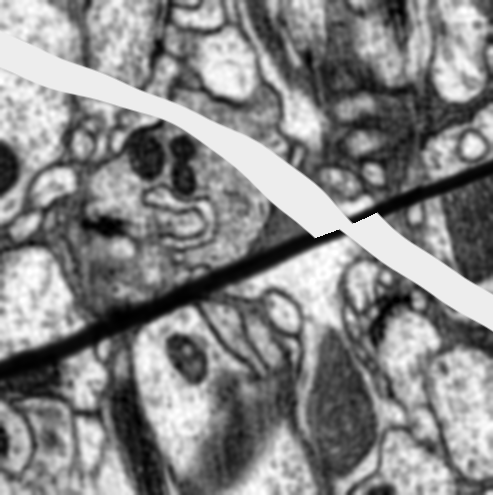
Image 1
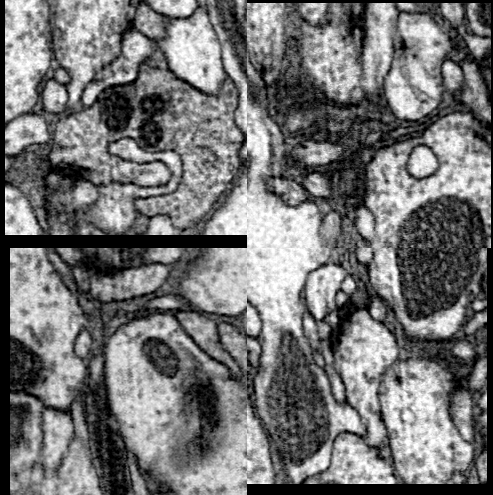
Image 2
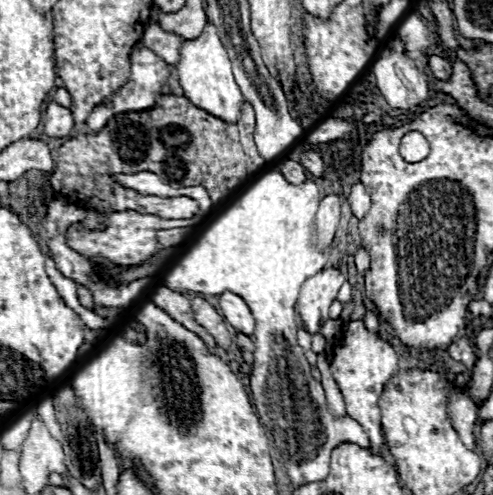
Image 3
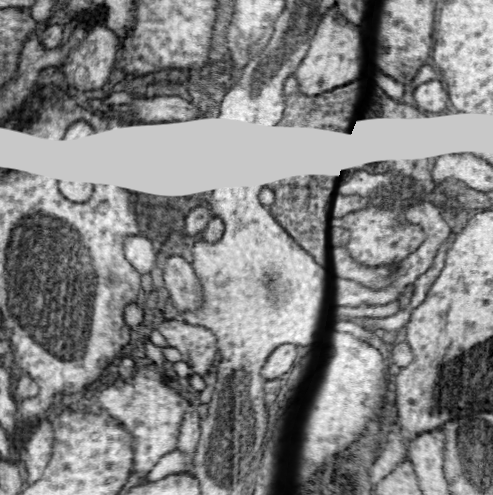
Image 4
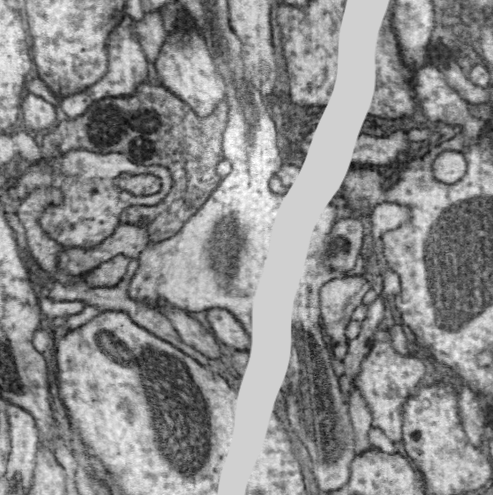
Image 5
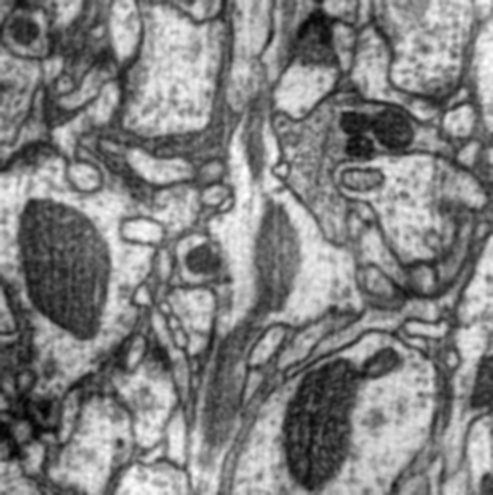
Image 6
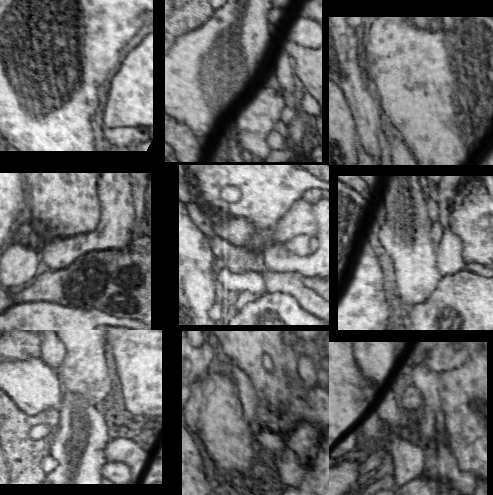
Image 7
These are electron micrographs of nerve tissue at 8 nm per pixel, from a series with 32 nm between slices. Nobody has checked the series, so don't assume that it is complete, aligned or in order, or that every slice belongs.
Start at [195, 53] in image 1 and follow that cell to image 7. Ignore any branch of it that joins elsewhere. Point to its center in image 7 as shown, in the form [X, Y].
[33, 385]

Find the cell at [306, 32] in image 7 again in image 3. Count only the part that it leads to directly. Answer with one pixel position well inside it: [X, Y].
[360, 200]

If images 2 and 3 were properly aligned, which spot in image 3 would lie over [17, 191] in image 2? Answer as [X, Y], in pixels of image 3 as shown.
[19, 217]

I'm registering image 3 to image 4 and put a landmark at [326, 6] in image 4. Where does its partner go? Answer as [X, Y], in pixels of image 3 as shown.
[216, 23]

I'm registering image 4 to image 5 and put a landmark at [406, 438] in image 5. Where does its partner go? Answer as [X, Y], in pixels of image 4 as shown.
[126, 468]

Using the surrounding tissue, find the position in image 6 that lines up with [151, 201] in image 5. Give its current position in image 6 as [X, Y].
[349, 197]

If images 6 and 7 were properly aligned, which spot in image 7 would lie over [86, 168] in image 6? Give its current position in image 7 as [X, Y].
[385, 492]

